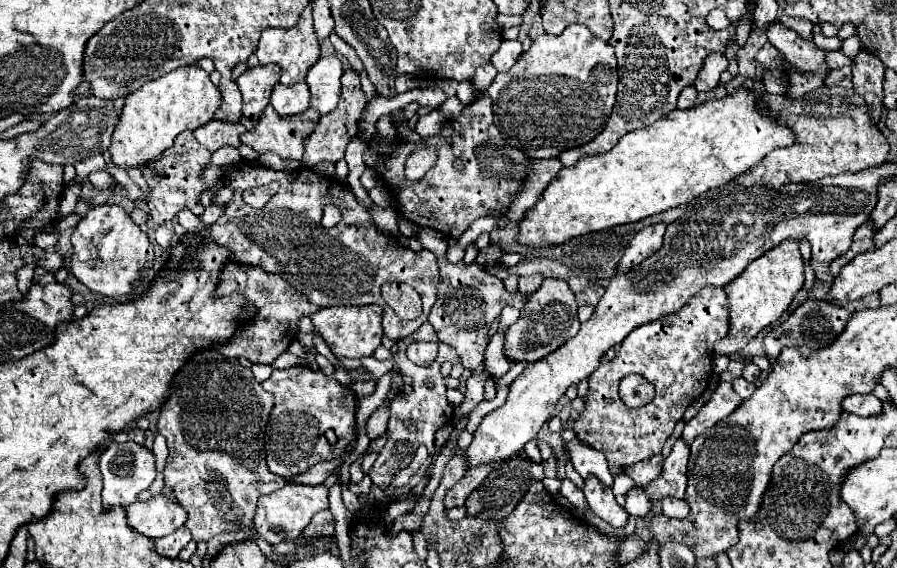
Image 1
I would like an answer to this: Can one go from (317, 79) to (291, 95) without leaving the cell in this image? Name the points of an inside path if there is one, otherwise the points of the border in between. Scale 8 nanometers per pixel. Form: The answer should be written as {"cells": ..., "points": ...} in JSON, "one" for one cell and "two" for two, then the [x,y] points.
{"cells":"two","points":[[305,81],[309,86],[309,91],[311,94],[311,107]]}

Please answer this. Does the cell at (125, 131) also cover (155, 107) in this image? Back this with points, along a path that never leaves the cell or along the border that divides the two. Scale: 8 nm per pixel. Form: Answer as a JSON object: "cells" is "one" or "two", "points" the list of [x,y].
{"cells":"one","points":[[137,121]]}

